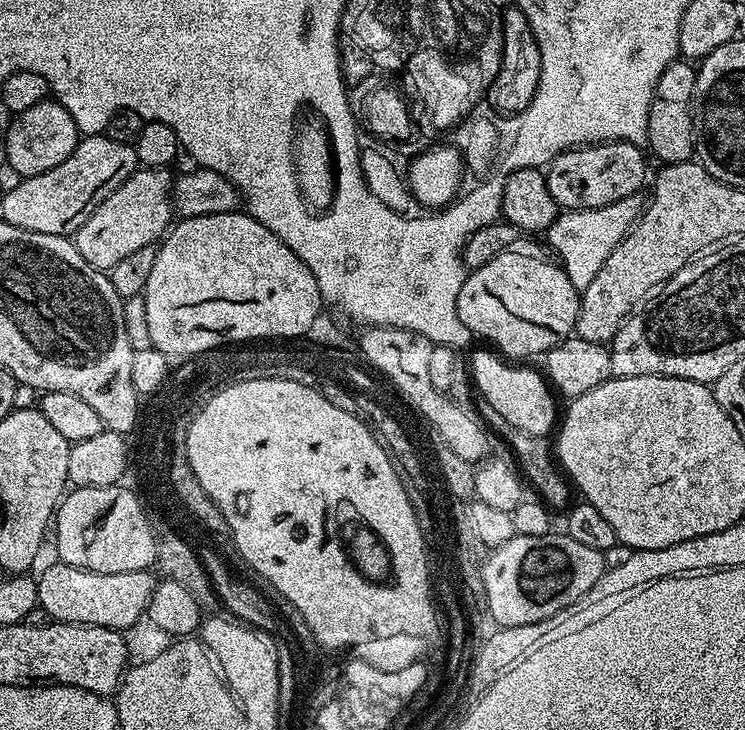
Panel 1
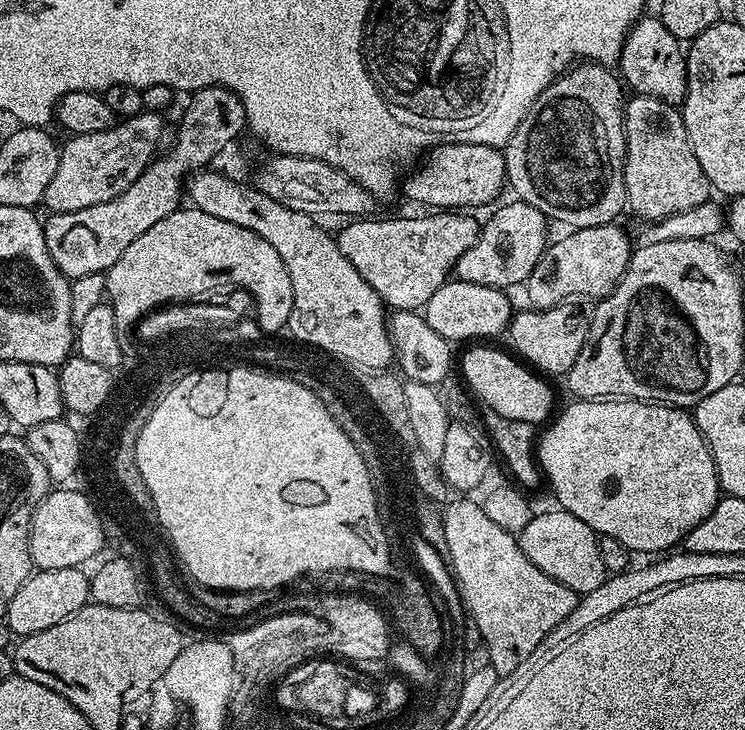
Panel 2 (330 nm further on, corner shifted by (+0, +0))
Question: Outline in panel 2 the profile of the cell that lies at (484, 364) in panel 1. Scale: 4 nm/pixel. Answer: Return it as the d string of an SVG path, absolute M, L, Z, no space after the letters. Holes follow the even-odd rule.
M484 346L469 347L472 349L464 356L464 380L472 387L471 395L477 401L480 399L484 408L498 410L502 418L518 418L518 422L543 425L553 415L549 381L507 351L504 353L496 348L480 347Z

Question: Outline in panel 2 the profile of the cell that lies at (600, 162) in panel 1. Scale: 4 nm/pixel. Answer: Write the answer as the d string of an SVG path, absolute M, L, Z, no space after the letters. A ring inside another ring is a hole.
M580 62L569 67L567 71L556 77L552 83L546 86L546 90L530 106L526 118L518 126L518 130L510 138L510 142L504 145L504 161L506 162L506 184L509 189L513 188L515 199L525 200L530 206L534 206L549 221L557 220L560 224L569 224L569 229L597 228L603 224L613 223L620 211L625 211L628 195L624 185L624 106L626 103L625 89L622 80L611 67L595 62Z

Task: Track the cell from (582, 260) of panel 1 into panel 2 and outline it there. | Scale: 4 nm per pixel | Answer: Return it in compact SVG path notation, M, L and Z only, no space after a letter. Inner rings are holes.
M509 200L509 204L501 203L501 208L488 221L483 221L478 242L474 242L474 246L470 246L470 250L466 250L462 258L458 258L454 269L455 279L508 290L511 289L511 284L523 285L534 266L538 266L546 247L546 218L525 200Z

